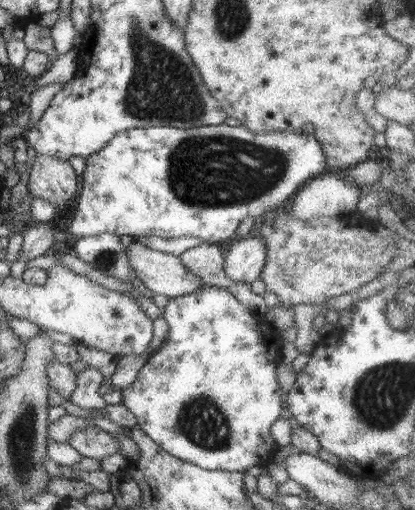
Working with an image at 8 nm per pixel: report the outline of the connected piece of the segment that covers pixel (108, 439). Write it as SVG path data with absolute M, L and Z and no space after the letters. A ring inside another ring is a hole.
M95 425L74 432L70 435L67 444L70 444L82 457L96 460L105 460L114 453L120 452L120 443L116 441L115 436L104 432Z

